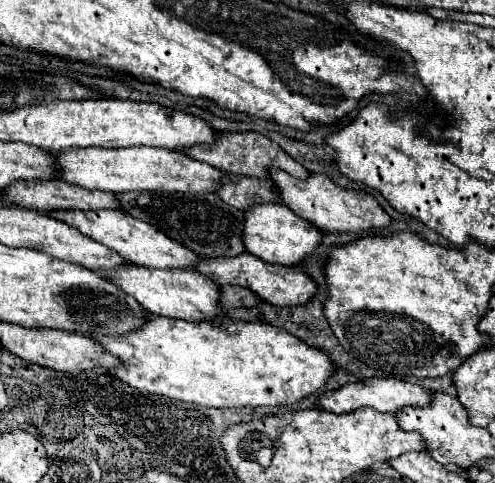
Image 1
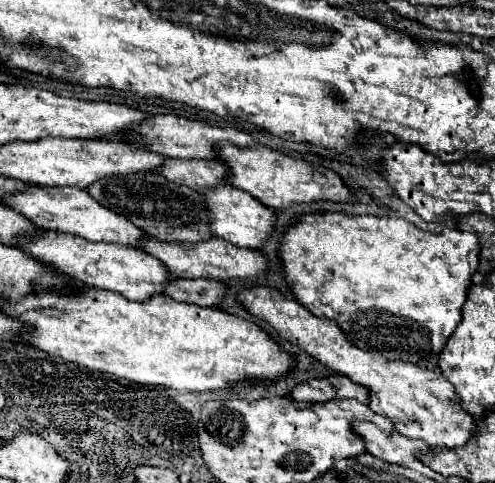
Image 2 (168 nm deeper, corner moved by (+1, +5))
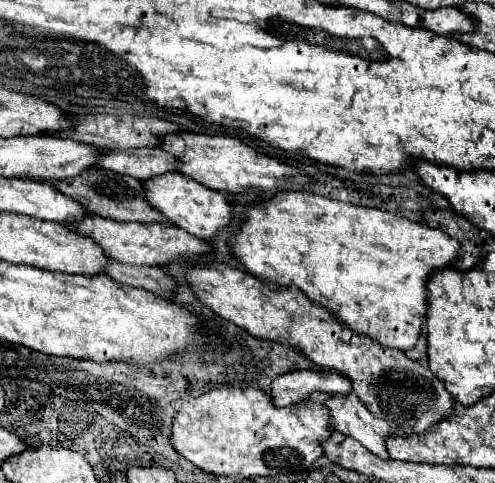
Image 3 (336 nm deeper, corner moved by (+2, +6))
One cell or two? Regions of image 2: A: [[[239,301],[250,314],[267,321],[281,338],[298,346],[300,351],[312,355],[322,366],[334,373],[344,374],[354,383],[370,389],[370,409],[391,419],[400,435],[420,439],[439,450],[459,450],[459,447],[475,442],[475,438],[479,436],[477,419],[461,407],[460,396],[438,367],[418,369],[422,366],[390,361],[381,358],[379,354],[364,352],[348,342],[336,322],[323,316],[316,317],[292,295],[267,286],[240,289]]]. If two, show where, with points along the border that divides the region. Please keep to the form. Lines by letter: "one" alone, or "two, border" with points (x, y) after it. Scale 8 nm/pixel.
A: one

